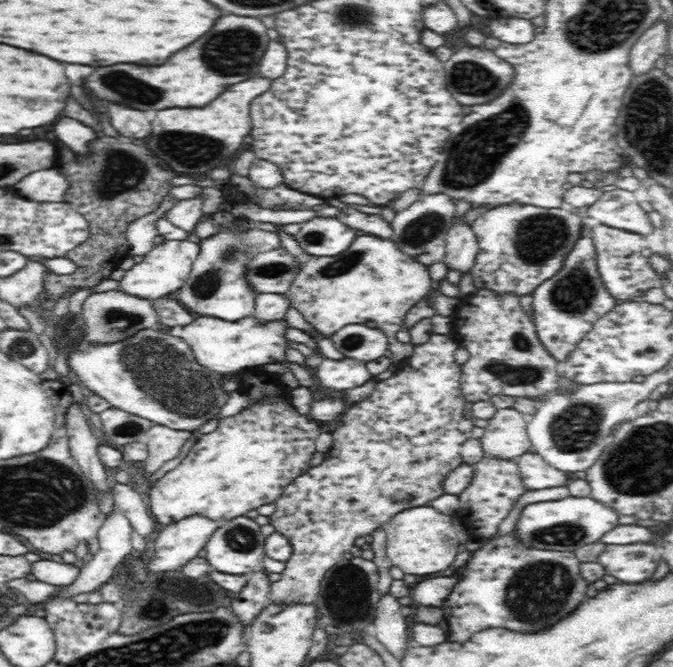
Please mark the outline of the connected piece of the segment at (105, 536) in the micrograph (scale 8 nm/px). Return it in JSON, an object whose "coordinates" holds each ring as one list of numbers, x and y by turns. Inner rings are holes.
{"coordinates":[[118,510,114,512,111,518,106,518,104,524,98,529,98,534,96,534,96,538,98,539,98,552,92,554,92,560,86,562,84,568,78,569,78,576,74,578,73,583,64,587,56,587,55,594,52,597,47,597,42,603,28,602,28,616,34,616,36,610,45,609,54,600,60,600,60,598,66,600,66,598,70,599,78,594,95,592,104,582,111,580,114,577,116,564,121,562,124,556,128,556,132,552,133,548,130,543,132,532,133,528,128,522,128,519]]}

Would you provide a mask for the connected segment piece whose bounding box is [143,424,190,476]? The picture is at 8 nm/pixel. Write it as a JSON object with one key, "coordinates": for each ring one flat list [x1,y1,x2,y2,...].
{"coordinates":[[153,424,148,429,144,442,148,451,148,458,143,461,144,472,149,476,157,471,164,462,176,458,188,438,190,438,188,431,177,431]]}

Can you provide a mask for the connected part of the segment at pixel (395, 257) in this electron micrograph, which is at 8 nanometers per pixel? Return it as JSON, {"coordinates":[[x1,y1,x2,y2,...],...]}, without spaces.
{"coordinates":[[277,225,277,231,282,244,282,249,288,252,296,262,296,276,292,278,287,292,288,302,300,314,306,318,307,330,310,337,317,343,320,339,326,339,351,324,368,324,374,322,388,339,388,349,392,352,391,362,395,365,408,358,414,351,413,344,402,343,396,337,396,332,402,326,402,320,406,312,420,302,426,292,430,290,430,273,428,267,416,261,412,256,407,256,398,250,394,241,383,239,374,235,358,234,350,248,338,256,318,257,307,254,296,242,295,237,287,234,281,226]]}

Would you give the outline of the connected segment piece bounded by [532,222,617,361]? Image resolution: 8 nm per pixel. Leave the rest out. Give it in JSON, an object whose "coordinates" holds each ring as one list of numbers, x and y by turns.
{"coordinates":[[592,223,582,229,581,239,574,246,571,254,564,260,564,266,547,281,535,288,532,293,532,319,537,330,537,337,547,351,562,361,572,348,584,338,592,324,617,305,616,299,608,295,604,283,597,274,596,248,593,247,590,232]]}

